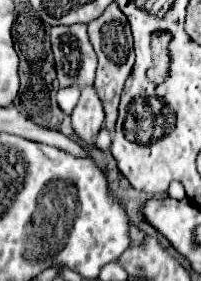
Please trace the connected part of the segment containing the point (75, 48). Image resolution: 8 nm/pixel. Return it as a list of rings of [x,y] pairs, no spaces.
[[[72,24],[64,28],[54,26],[50,30],[50,42],[60,88],[92,86],[96,72],[96,52],[88,40],[86,24]]]

